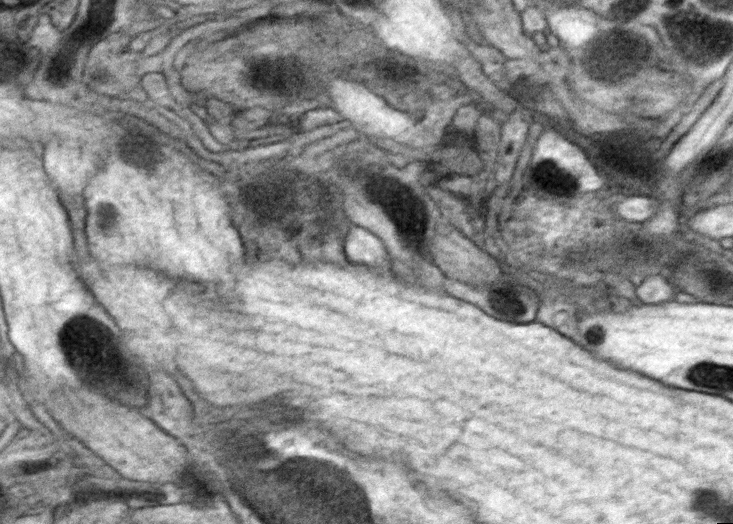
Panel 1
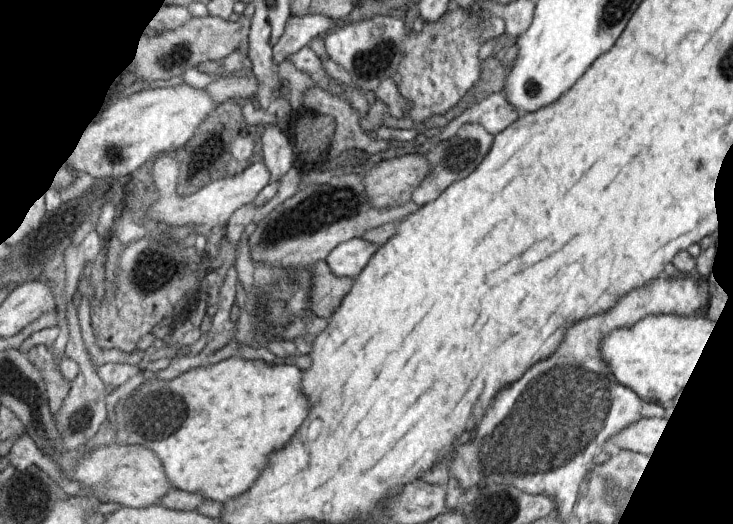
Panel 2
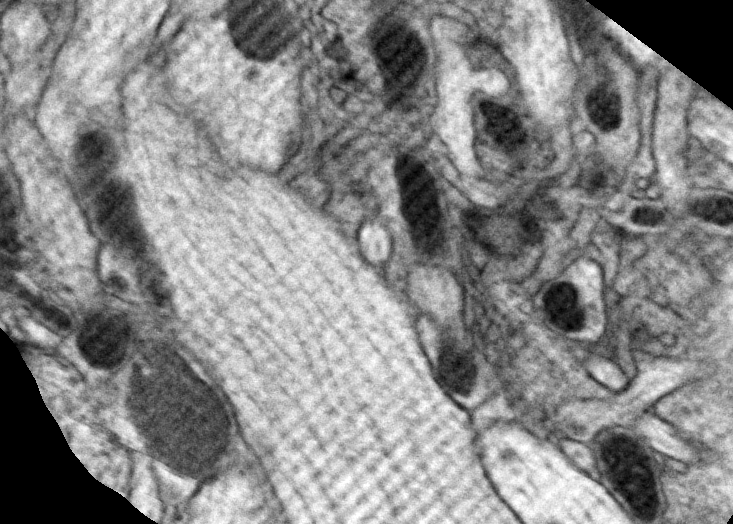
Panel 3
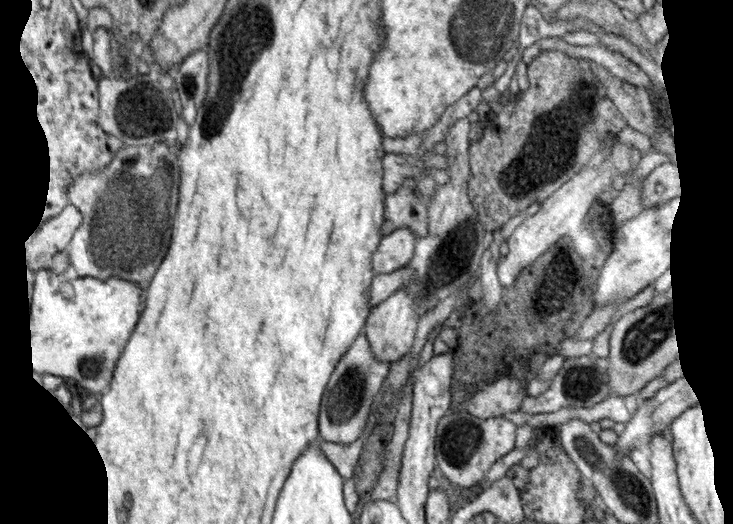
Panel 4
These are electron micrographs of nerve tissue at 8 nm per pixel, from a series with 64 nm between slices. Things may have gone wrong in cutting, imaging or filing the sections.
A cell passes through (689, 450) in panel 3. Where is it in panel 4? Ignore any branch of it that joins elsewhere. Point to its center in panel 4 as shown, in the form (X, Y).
(432, 397)

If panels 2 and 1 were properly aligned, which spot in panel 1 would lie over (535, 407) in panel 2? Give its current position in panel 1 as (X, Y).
(310, 477)

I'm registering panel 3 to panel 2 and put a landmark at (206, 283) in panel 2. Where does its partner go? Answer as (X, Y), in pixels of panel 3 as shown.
(375, 100)

